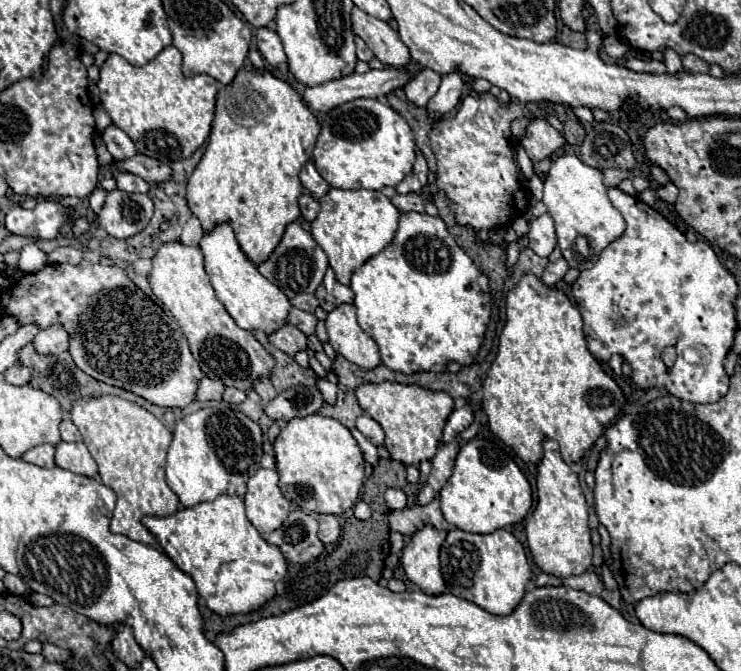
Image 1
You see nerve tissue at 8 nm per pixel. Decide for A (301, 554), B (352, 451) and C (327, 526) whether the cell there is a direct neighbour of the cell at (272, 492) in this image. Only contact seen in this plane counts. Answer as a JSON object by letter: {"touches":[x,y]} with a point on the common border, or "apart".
{"A":{"touches":[281,524]},"B":{"touches":[280,489]},"C":"apart"}

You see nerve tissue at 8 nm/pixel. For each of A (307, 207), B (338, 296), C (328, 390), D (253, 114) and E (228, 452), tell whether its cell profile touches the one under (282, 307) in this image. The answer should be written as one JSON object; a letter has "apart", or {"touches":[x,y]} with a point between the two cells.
{"A":"apart","B":"apart","C":"apart","D":{"touches":[236,238]},"E":"apart"}

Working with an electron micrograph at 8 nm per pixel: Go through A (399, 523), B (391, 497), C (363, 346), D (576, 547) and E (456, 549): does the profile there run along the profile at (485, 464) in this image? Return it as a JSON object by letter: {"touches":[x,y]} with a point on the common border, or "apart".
{"A":{"touches":[442,513]},"B":"apart","C":"apart","D":{"touches":[529,514]},"E":{"touches":[478,533]}}

